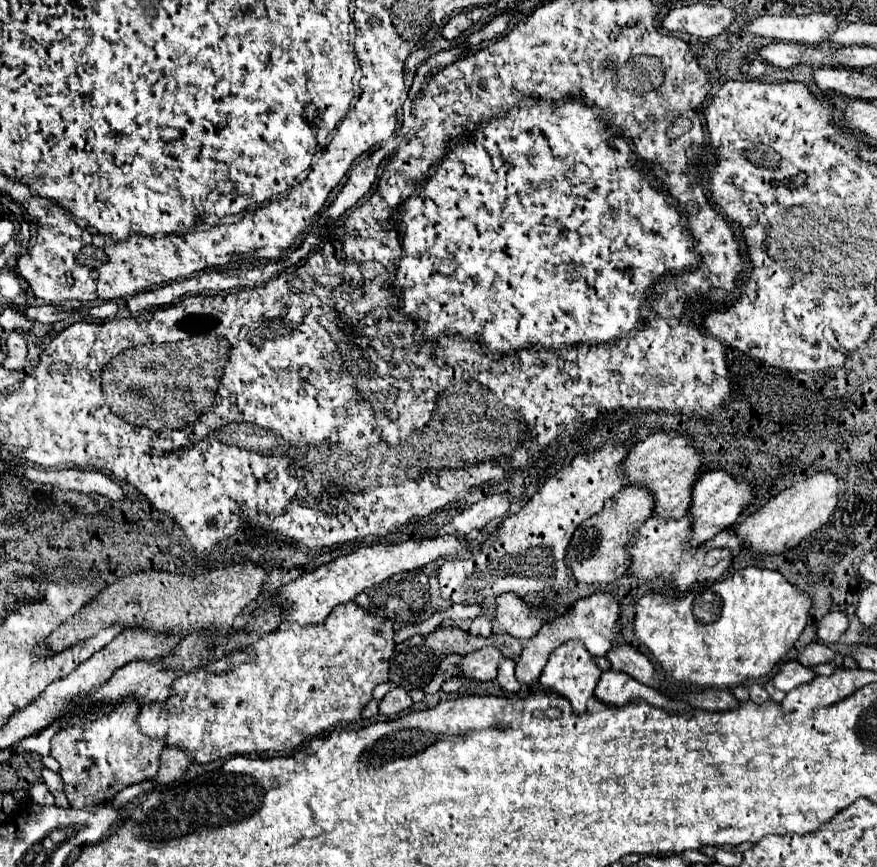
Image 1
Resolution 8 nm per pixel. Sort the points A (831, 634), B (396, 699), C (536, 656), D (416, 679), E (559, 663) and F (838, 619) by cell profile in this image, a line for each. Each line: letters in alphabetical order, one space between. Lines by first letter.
A F
B
C
D
E

